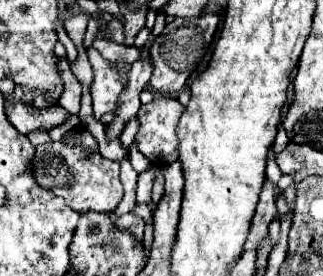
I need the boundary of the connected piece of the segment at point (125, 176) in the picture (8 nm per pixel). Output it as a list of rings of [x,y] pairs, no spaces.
[[[125,157],[120,161],[120,181],[123,183],[124,196],[123,201],[119,203],[119,207],[111,213],[111,219],[115,221],[119,215],[123,215],[123,213],[127,213],[127,211],[131,211],[133,207],[135,207],[135,187],[137,187],[137,173],[133,171],[133,167]]]

